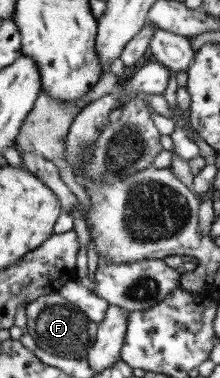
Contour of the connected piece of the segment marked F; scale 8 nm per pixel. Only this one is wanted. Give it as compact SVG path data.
M58 293L40 296L28 304L26 316L27 332L33 336L36 346L52 356L82 360L88 356L89 348L96 342L99 323L90 320L81 308L68 302Z

